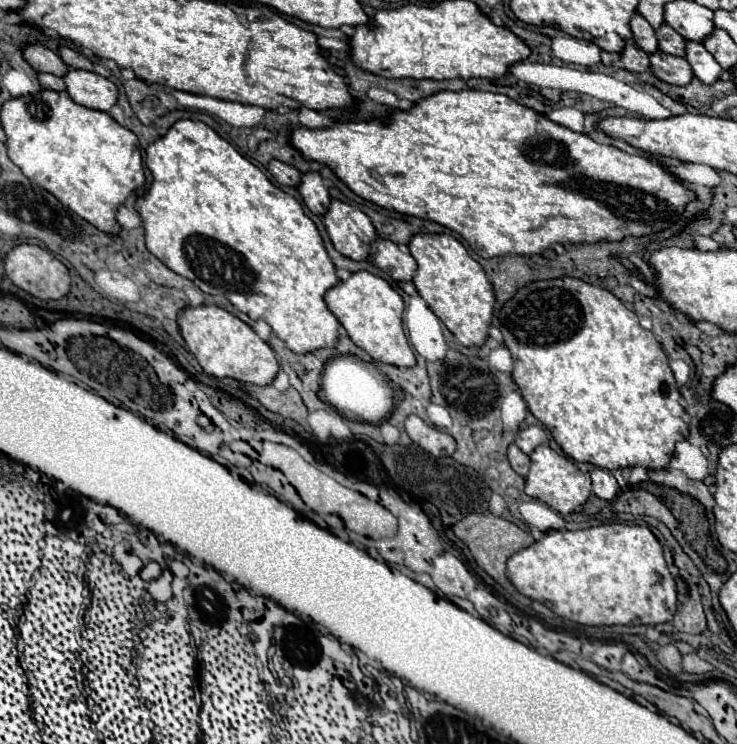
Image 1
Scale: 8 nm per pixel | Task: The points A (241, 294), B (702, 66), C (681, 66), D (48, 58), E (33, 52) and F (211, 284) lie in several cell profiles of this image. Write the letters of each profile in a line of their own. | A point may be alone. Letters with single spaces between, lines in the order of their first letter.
A F
B
C
D E

